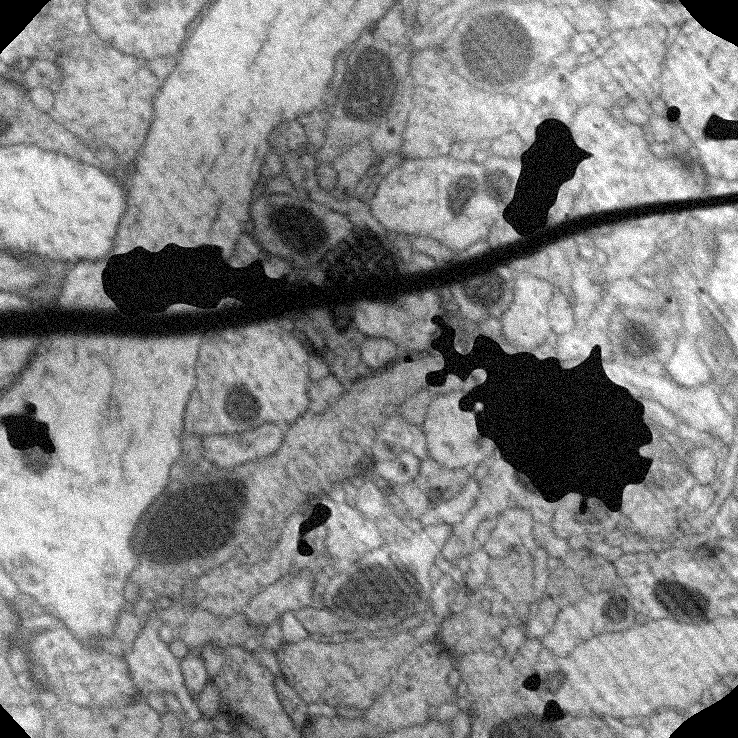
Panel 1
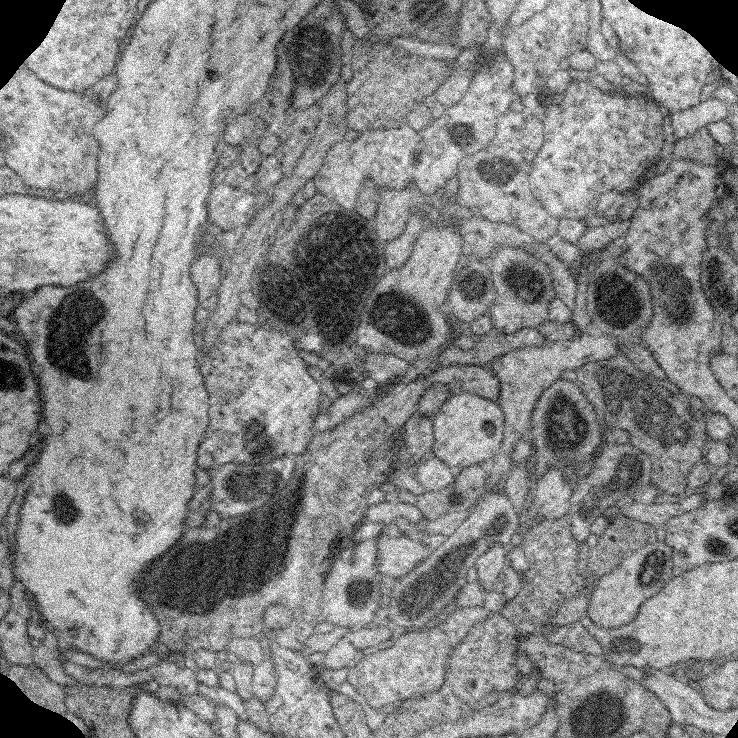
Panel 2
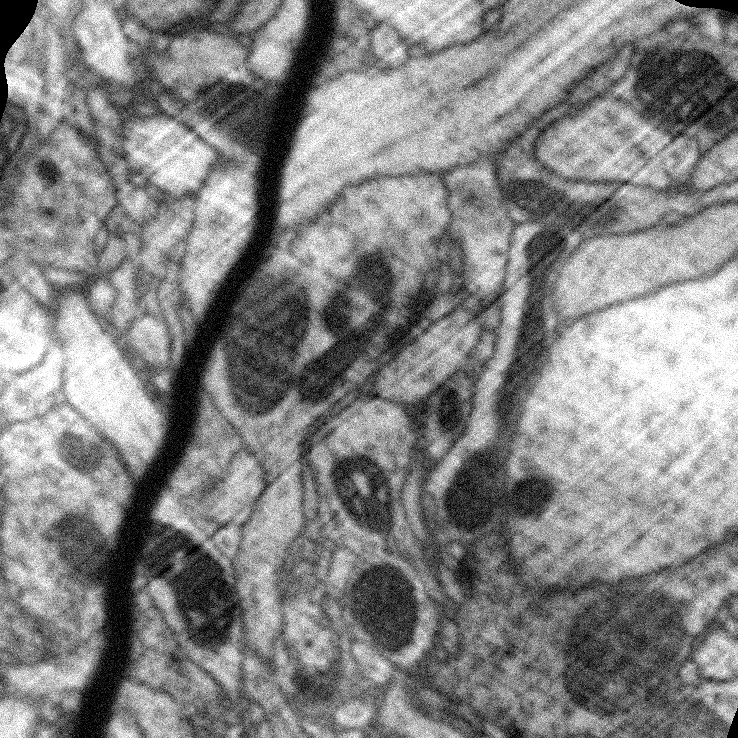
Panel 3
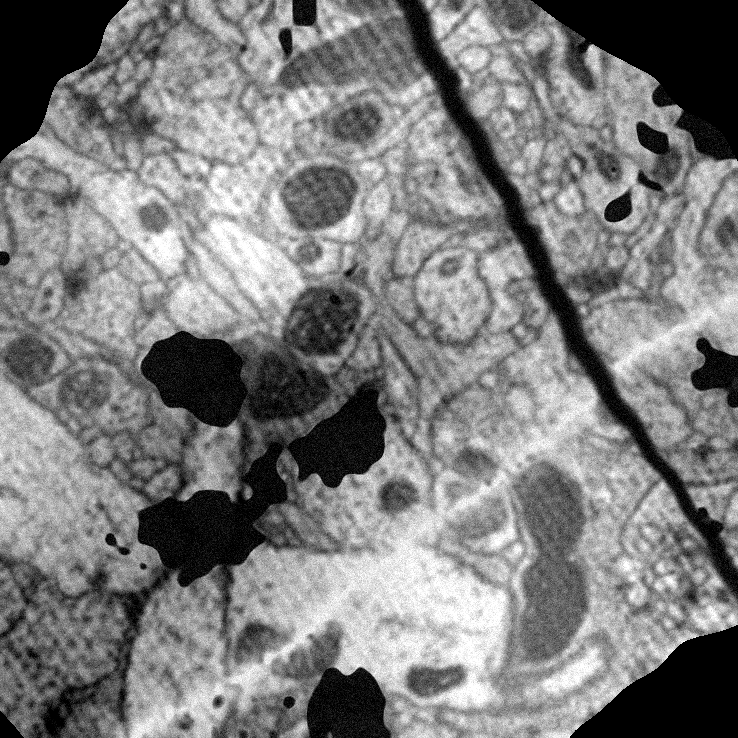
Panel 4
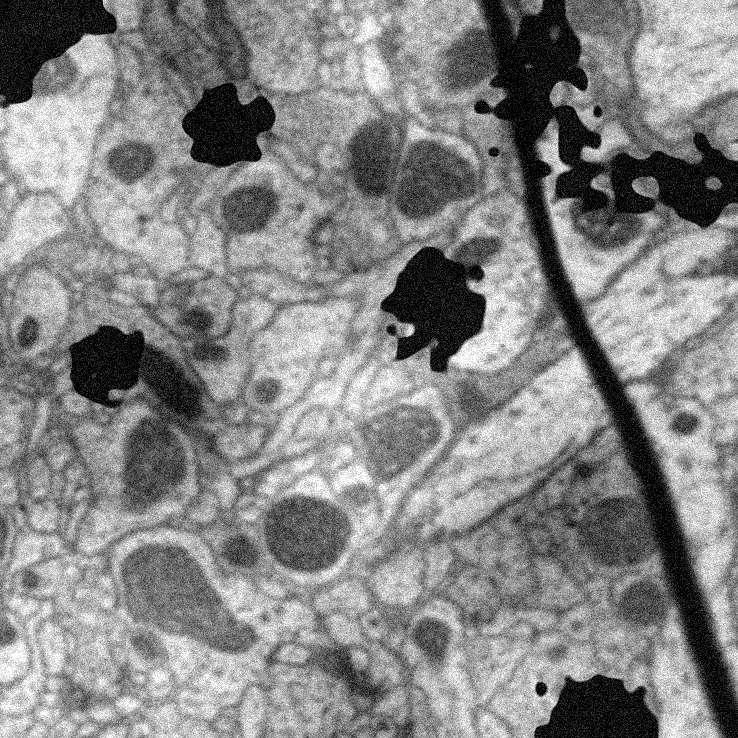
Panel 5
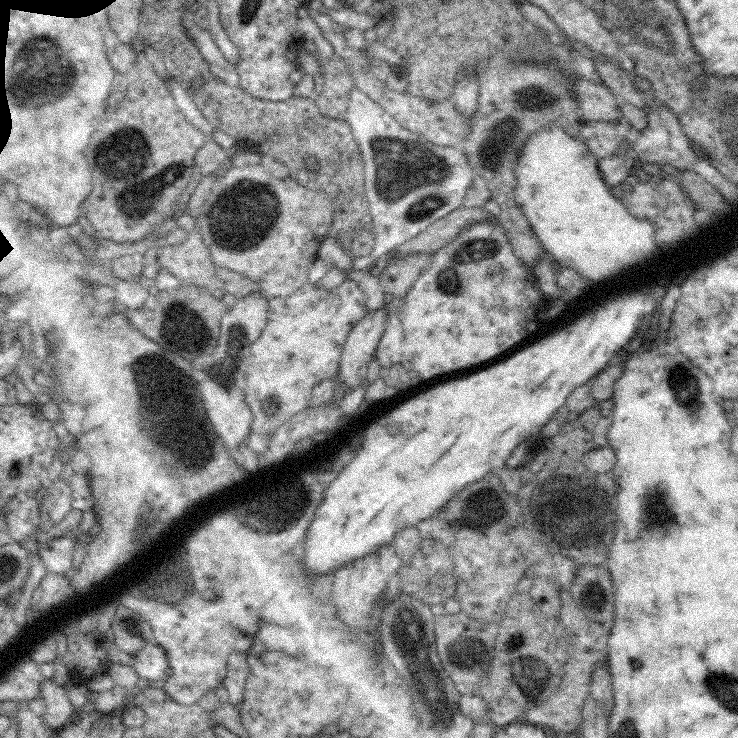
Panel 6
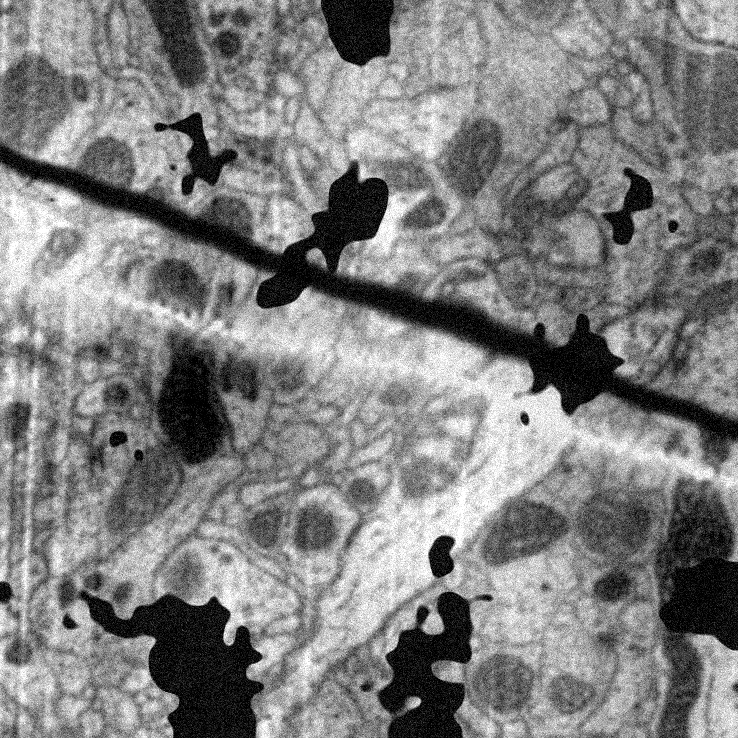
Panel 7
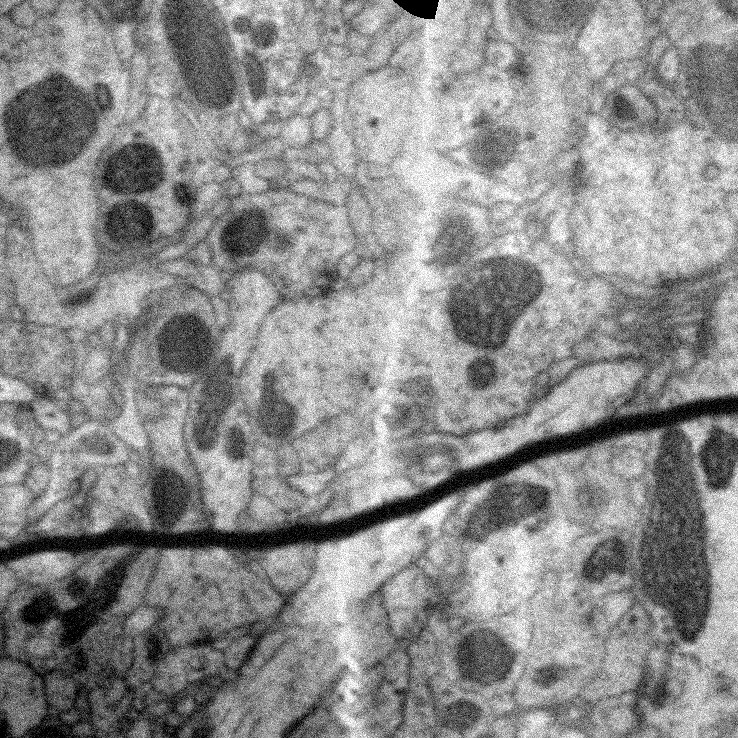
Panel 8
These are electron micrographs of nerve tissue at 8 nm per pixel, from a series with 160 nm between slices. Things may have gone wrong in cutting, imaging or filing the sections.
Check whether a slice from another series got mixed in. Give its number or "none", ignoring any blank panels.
3

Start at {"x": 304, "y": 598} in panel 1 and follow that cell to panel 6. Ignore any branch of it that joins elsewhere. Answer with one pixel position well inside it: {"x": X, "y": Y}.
{"x": 273, "y": 232}

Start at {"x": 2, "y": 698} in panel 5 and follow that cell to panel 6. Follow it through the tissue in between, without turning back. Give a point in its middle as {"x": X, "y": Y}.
{"x": 24, "y": 681}

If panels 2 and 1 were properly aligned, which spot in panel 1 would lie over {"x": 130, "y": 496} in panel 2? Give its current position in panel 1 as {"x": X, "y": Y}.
{"x": 107, "y": 430}

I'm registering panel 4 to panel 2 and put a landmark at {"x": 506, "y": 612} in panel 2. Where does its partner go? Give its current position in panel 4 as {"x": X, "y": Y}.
{"x": 598, "y": 307}

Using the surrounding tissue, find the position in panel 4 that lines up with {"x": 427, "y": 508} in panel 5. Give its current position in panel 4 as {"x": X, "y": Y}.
{"x": 244, "y": 289}

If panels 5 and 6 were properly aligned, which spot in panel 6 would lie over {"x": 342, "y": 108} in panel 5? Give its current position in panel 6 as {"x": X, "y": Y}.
{"x": 320, "y": 115}

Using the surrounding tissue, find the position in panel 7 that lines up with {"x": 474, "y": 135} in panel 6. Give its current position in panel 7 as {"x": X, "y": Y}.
{"x": 455, "y": 140}

